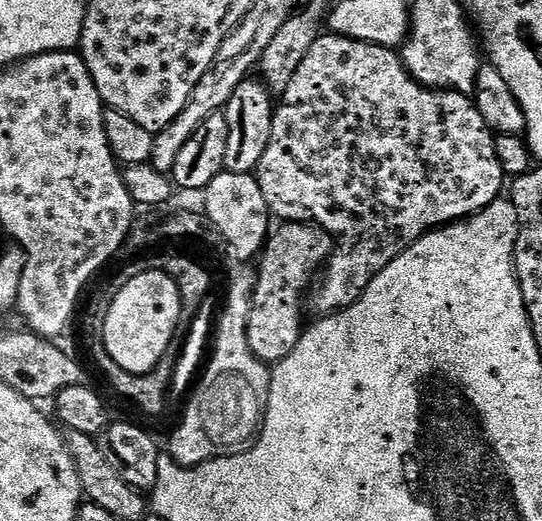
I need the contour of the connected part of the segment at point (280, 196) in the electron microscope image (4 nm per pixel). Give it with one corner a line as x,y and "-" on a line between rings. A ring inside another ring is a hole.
331,32
318,37
316,43
312,43
312,51
304,55
304,63
300,63
296,75
292,75
292,83
288,83
288,87
280,95
280,104
274,110
270,142
260,159
256,176
260,191
264,191
264,199
269,203
271,214
275,218
282,217
278,219
286,223
313,223
327,234
334,233
338,240
338,250
335,251
330,266
329,261
325,266
326,278
323,279
322,290
318,293
318,309
322,315
333,315
360,300
362,292
369,287
372,279
376,279
376,275
380,275
380,271
384,271
388,263
392,263
413,241
417,241
425,233
489,210
489,205
501,195
502,184
507,184
508,181
496,155
496,134
488,127
488,123
484,123
484,115
480,115
467,94
455,93
453,89
428,89
411,77
406,64
393,48
357,41
352,37

